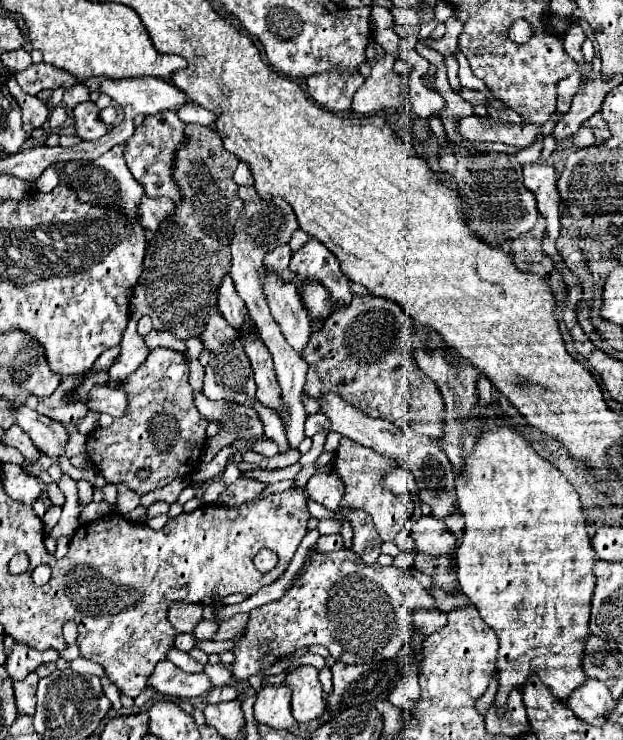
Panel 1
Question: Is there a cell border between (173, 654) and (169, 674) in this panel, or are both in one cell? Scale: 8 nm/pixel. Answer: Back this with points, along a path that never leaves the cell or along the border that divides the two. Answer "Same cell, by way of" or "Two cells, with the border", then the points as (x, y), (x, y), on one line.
Two cells, with the border (166, 660), (171, 661), (173, 665), (179, 667), (181, 671), (185, 671), (185, 673), (204, 673)

